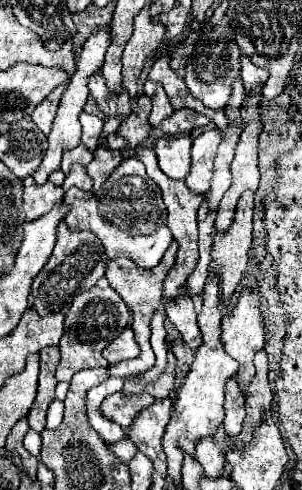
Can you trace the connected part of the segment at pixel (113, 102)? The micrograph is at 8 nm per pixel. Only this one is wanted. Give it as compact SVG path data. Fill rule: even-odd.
M96 72L90 78L90 96L96 100L98 110L104 114L104 132L102 136L110 136L116 134L116 128L120 128L120 120L124 116L128 116L128 108L130 108L130 98L128 92L122 90L118 96L114 96L106 84L104 84L104 76L102 72Z

